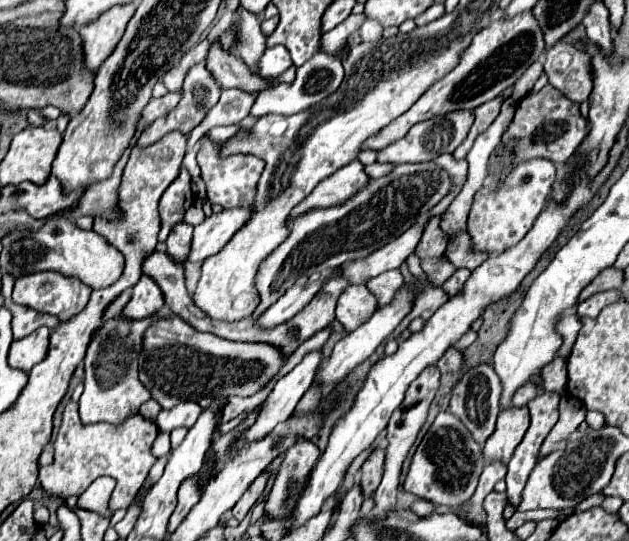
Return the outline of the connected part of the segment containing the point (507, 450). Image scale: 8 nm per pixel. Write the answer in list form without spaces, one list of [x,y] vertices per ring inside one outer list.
[[[510,406],[504,408],[498,416],[498,426],[494,434],[488,438],[484,446],[484,456],[488,462],[502,460],[510,462],[510,454],[516,450],[516,446],[522,442],[526,430],[530,424],[528,406]]]

